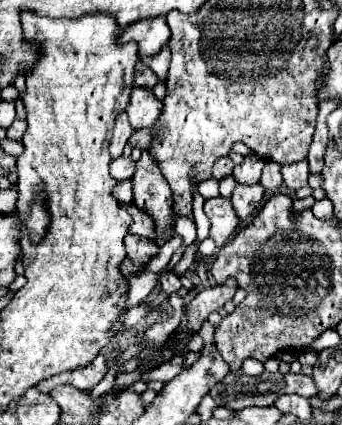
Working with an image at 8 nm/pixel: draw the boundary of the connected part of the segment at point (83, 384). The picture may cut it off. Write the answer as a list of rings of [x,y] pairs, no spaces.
[[[98,355],[90,365],[78,367],[74,371],[64,371],[62,375],[48,377],[36,387],[40,391],[44,391],[44,393],[50,393],[58,385],[72,385],[72,387],[78,387],[82,391],[90,391],[90,389],[94,389],[100,383],[100,379],[106,375],[106,371],[108,371],[106,359],[102,355]]]

